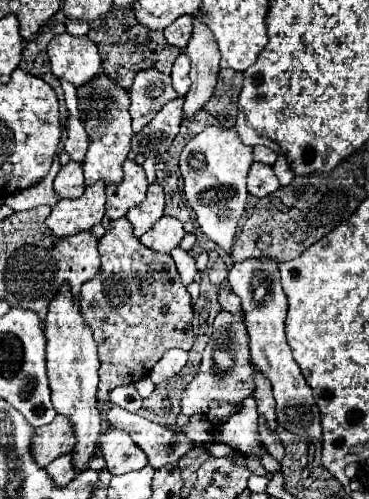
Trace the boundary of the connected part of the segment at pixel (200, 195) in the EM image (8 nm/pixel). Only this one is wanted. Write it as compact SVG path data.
M206 126L184 146L180 154L180 172L184 178L186 200L196 212L202 232L226 254L232 248L236 224L246 206L246 176L252 162L252 148L240 142L236 128L224 126Z

